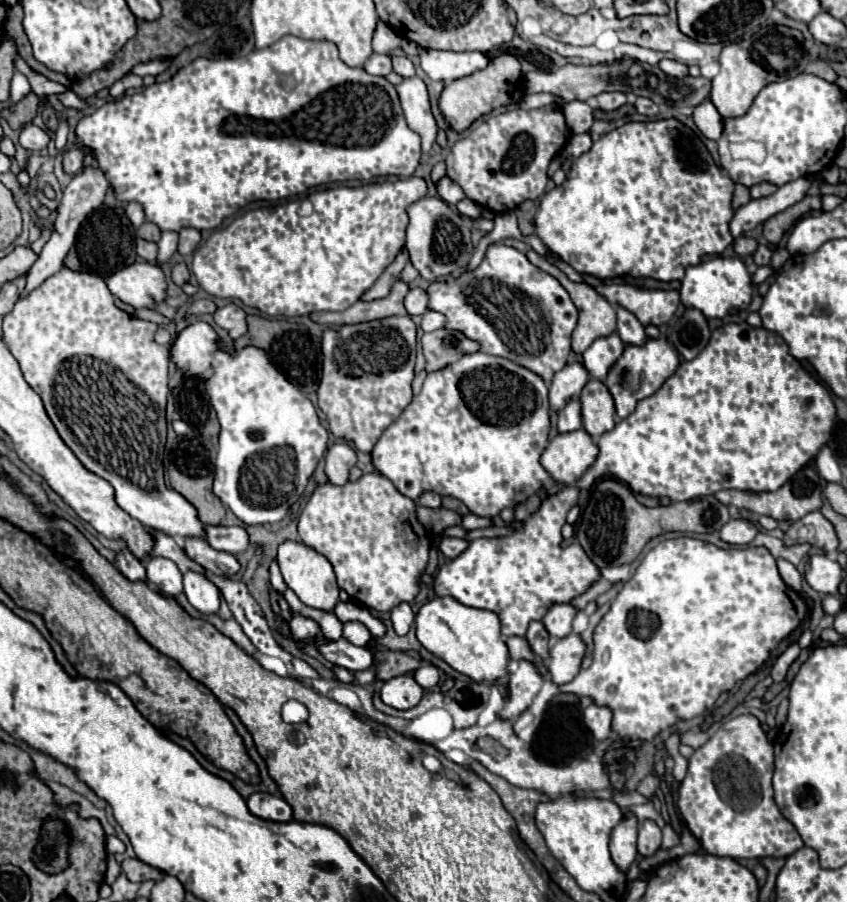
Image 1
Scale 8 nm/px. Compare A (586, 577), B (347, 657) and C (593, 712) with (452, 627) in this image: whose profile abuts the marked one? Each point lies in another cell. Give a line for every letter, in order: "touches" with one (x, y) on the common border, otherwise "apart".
A: touches (477, 608)
B: apart
C: apart

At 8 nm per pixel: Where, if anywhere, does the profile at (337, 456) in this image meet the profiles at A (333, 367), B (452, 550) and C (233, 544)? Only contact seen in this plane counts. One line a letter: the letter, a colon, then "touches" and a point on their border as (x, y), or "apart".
A: touches (346, 443)
B: apart
C: apart

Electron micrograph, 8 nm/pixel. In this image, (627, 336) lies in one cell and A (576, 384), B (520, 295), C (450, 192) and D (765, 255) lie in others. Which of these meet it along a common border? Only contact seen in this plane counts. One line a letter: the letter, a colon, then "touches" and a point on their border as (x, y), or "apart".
A: apart
B: apart
C: apart
D: apart

